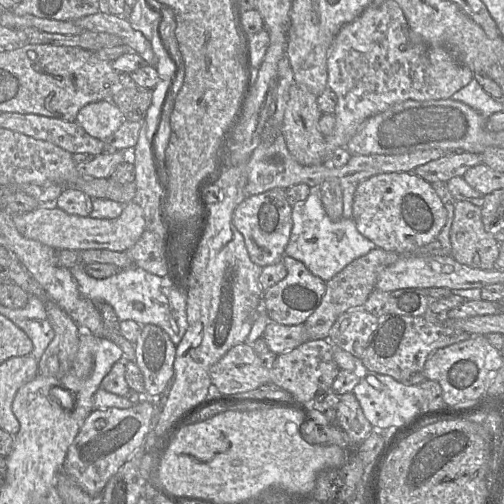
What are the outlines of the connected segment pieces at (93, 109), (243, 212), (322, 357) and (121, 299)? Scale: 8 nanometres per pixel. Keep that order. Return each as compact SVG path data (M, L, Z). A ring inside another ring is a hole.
M111 100L85 105L77 114L78 123L90 136L105 141L126 121L123 113Z
M274 188L248 196L234 211L233 224L244 237L253 263L265 267L283 260L293 226L293 206L286 198L286 190Z
M328 339L308 340L277 356L270 370L270 381L289 391L297 400L309 403L317 395L331 390L339 370L333 357L333 344Z
M76 265L70 268L70 271L78 285L80 293L85 298L91 300L96 306L101 303L111 305L120 321L133 320L141 325L157 325L169 335L175 345L180 343L188 328L186 291L177 288L168 275L160 277L136 266L121 269L118 273L105 279L96 279L89 276L85 272L83 265Z

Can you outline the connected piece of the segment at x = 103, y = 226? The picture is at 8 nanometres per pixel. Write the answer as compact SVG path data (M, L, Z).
M134 201L124 205L116 219L96 219L71 215L54 204L40 205L36 210L14 216L17 231L25 238L59 250L110 250L125 252L132 248L146 230L143 209Z

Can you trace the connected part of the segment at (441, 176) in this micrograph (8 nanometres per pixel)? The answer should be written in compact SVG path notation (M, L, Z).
M455 152L418 166L413 173L429 183L447 182L453 177L462 177L467 170L481 164L481 154Z

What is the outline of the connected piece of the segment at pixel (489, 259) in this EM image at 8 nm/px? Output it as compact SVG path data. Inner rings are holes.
M457 201L450 230L451 256L471 268L490 270L500 253L498 242L484 227L481 207Z

